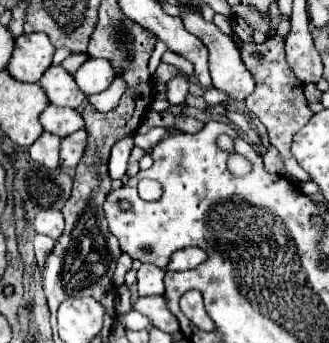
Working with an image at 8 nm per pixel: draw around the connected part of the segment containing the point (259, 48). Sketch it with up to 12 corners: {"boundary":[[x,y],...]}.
{"boundary":[[278,36],[244,44],[256,82],[246,108],[266,126],[284,172],[310,180],[292,158],[292,136],[308,122],[302,82]]}

